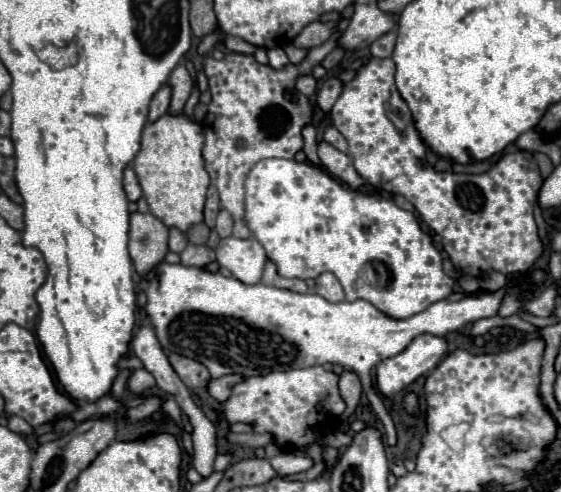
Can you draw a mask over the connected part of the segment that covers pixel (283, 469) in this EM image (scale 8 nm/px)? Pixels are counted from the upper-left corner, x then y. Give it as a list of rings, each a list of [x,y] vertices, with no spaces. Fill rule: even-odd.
[[[281,452],[273,458],[269,458],[269,464],[275,468],[277,474],[299,474],[313,466],[313,460],[307,456],[295,456],[289,452]]]

